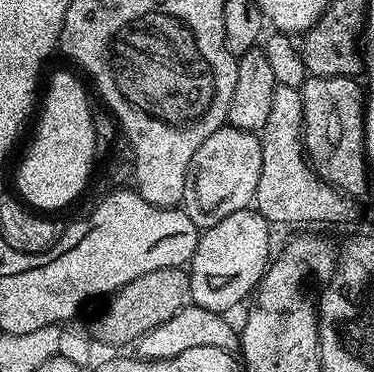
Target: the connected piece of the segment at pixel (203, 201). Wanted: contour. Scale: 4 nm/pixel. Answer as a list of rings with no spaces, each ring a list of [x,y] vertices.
[[[225,125],[210,133],[210,137],[206,137],[202,145],[198,145],[198,153],[190,157],[190,168],[188,183],[184,186],[182,209],[188,214],[190,221],[194,221],[196,227],[207,229],[218,225],[222,217],[230,217],[230,213],[238,213],[253,206],[258,189],[258,177],[262,173],[262,145],[253,132]]]

